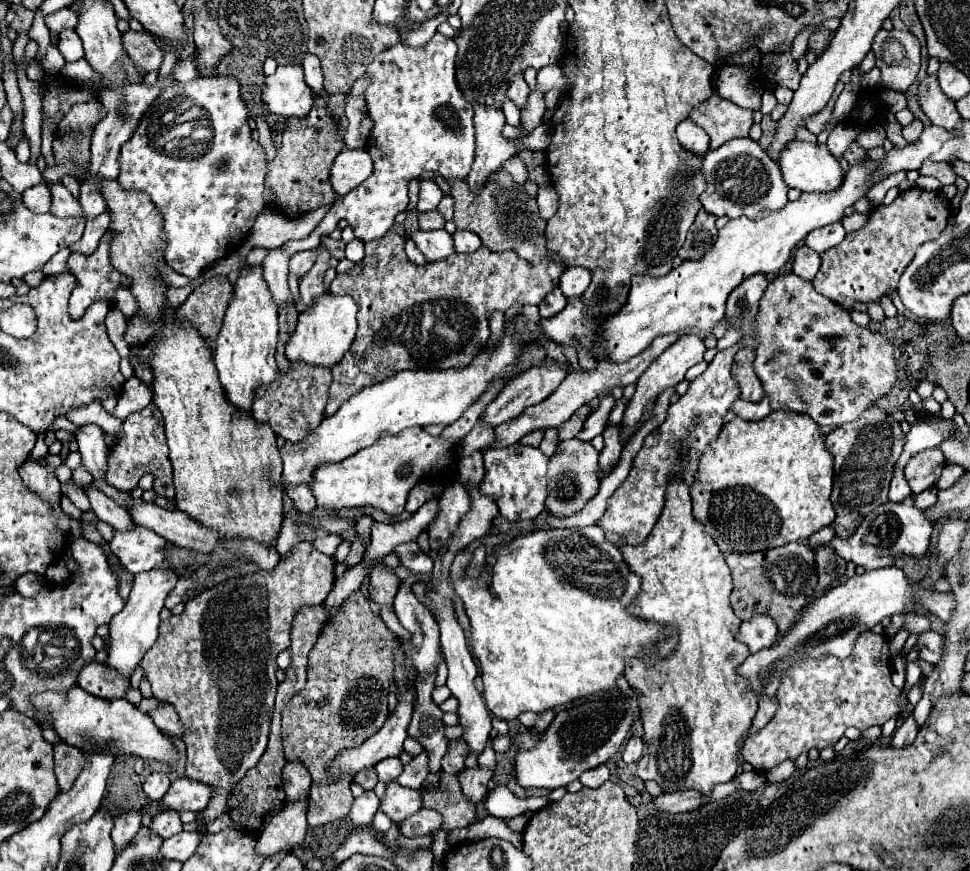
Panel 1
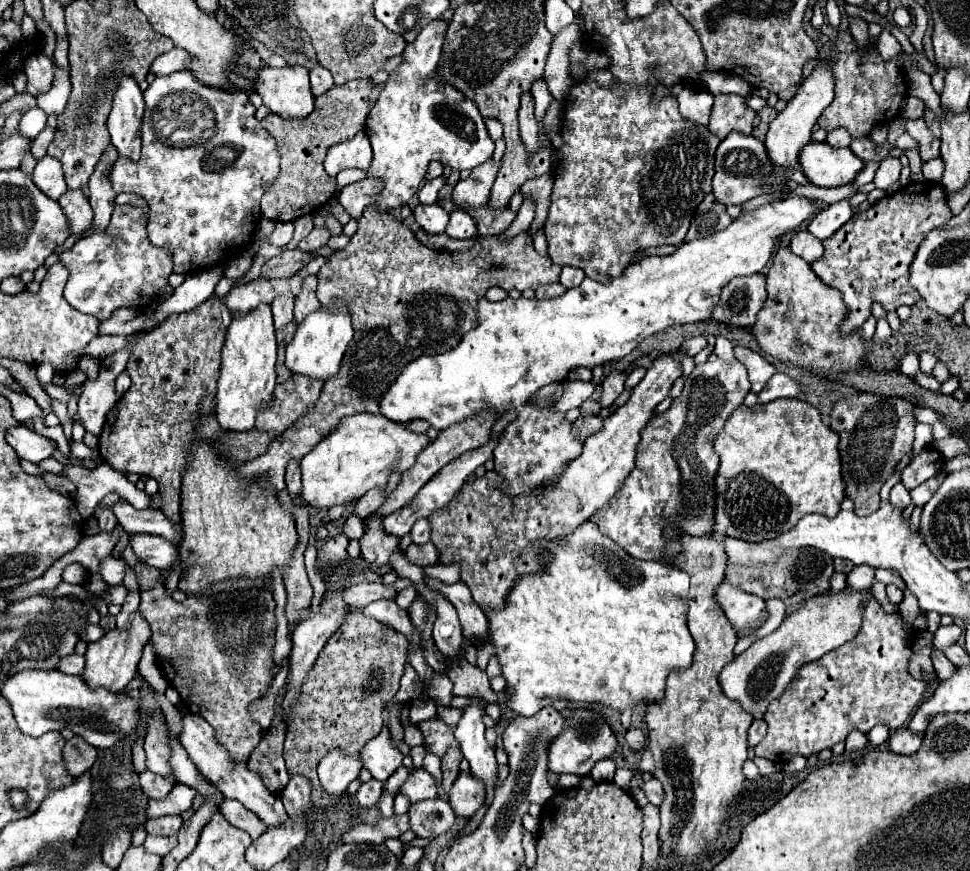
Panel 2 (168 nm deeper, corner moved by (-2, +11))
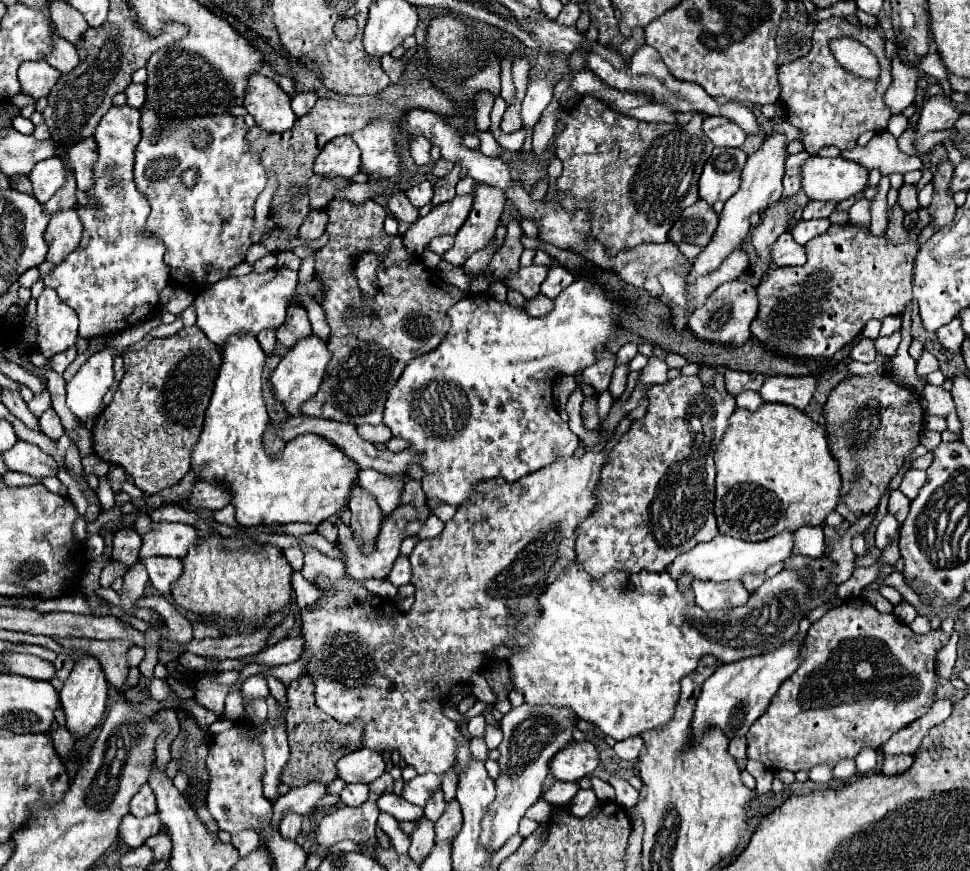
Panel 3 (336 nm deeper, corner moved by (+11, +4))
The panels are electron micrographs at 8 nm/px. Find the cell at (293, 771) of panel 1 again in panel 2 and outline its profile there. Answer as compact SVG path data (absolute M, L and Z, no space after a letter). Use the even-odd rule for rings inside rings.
M291 776L289 784L281 792L285 810L291 818L299 818L301 814L307 814L311 808L311 784L309 780L301 776Z

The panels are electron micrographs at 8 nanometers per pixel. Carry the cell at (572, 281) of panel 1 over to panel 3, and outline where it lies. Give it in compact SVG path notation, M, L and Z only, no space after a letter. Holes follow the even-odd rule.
M554 263L554 265L550 267L550 271L548 271L546 281L544 281L542 287L540 287L540 293L546 295L546 297L550 297L550 299L554 299L554 297L558 297L558 293L560 293L562 289L566 289L572 281L574 281L574 275L572 275L568 269L564 269L562 265Z

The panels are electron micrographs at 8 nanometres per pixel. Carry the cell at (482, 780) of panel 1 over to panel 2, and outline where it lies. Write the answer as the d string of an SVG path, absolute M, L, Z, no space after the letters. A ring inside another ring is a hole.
M459 774L449 794L449 804L455 816L471 818L483 806L483 802L485 802L485 786L471 774Z

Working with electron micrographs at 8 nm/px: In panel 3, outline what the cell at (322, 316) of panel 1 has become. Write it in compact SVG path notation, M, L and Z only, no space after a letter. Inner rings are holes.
M308 335L306 339L300 339L292 349L288 349L288 353L282 357L282 361L278 363L278 367L272 373L272 385L276 391L276 399L284 403L286 411L290 415L300 415L300 405L304 401L308 401L310 397L316 395L322 379L324 379L324 371L326 365L330 361L330 351L326 347L326 341L320 339L318 335Z

